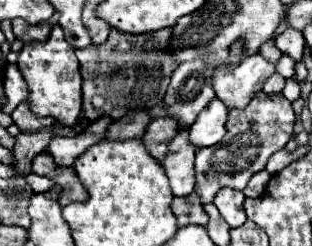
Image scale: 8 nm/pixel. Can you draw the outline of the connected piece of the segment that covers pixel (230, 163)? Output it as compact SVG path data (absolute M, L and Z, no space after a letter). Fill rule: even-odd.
M259 91L259 95L255 95L255 99L251 99L251 103L245 109L231 109L229 115L231 115L229 127L231 129L245 127L245 131L237 133L237 135L227 135L223 139L223 143L217 143L215 147L201 147L197 151L195 193L201 197L203 203L211 203L215 193L223 187L243 191L247 187L251 175L263 171L267 165L267 159L275 151L283 149L285 143L293 137L295 113L293 113L291 103L281 93L267 95L267 93ZM239 119L245 119L245 123Z

